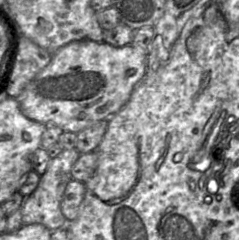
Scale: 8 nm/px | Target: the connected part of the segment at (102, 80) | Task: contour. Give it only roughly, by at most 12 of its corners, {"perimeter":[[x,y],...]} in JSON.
{"perimeter":[[71,42],[18,98],[79,132],[110,119],[147,75],[133,45]]}

